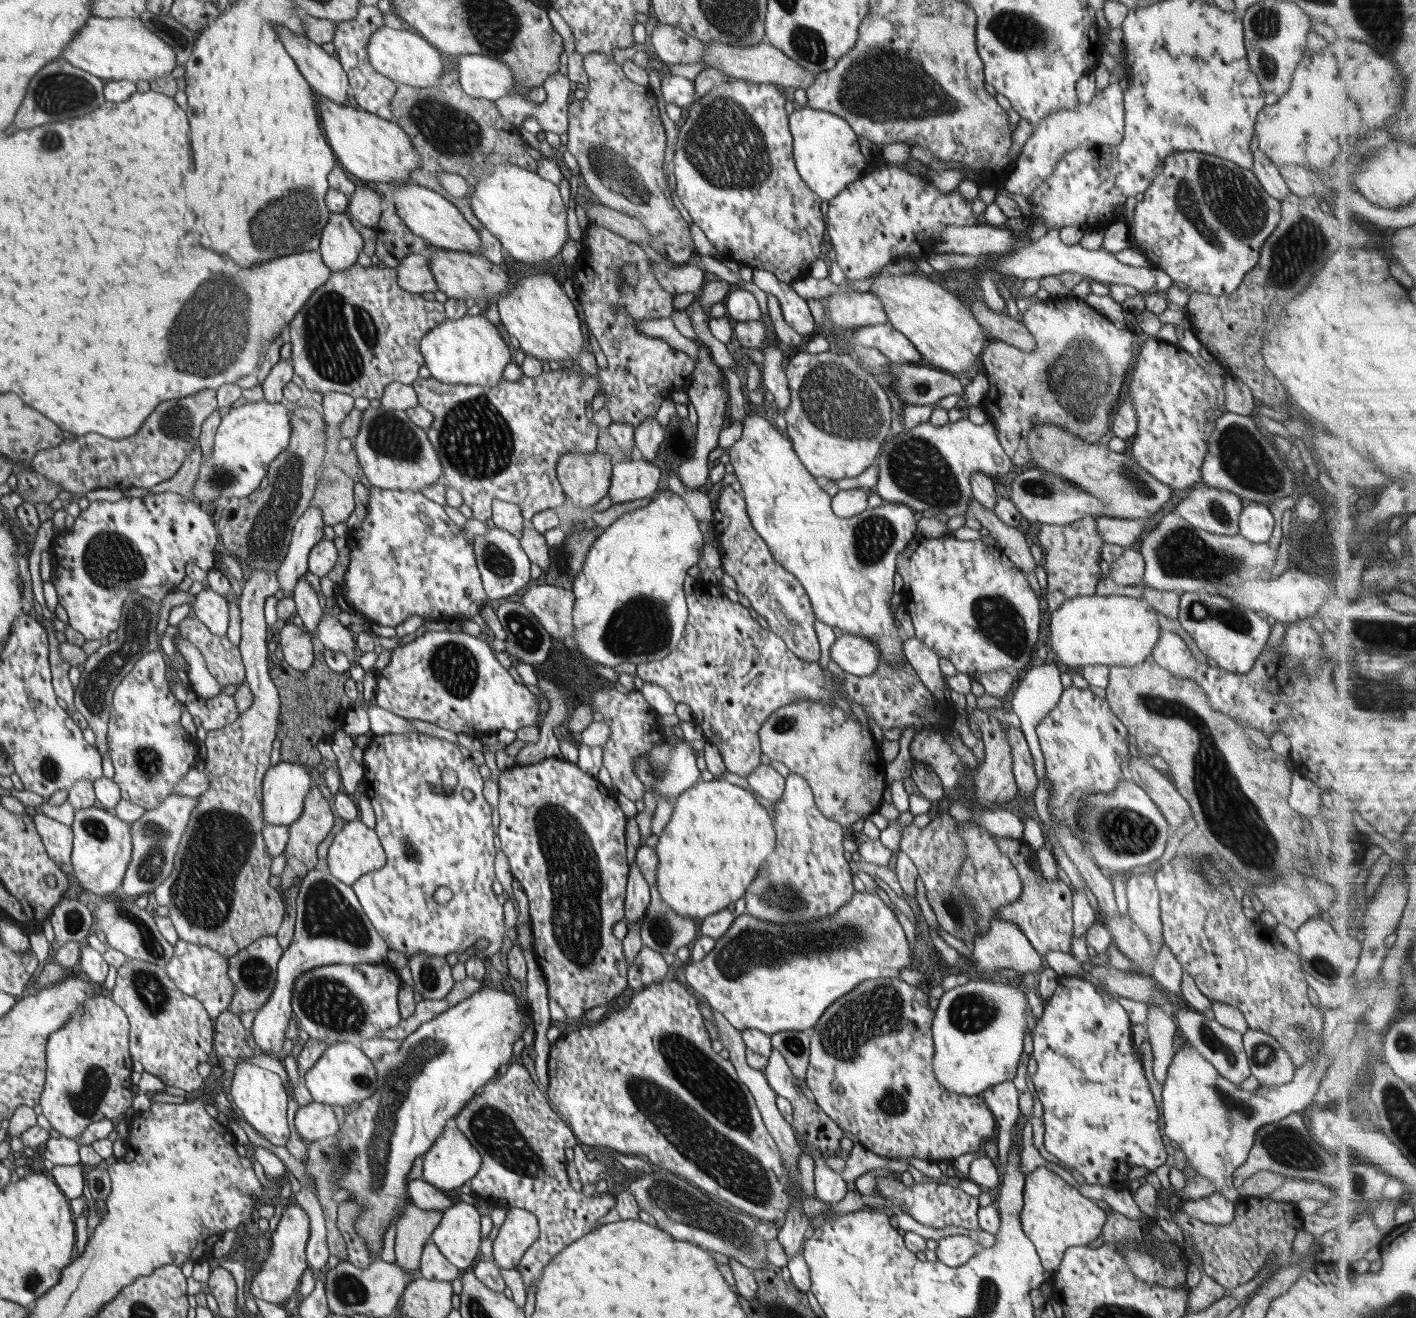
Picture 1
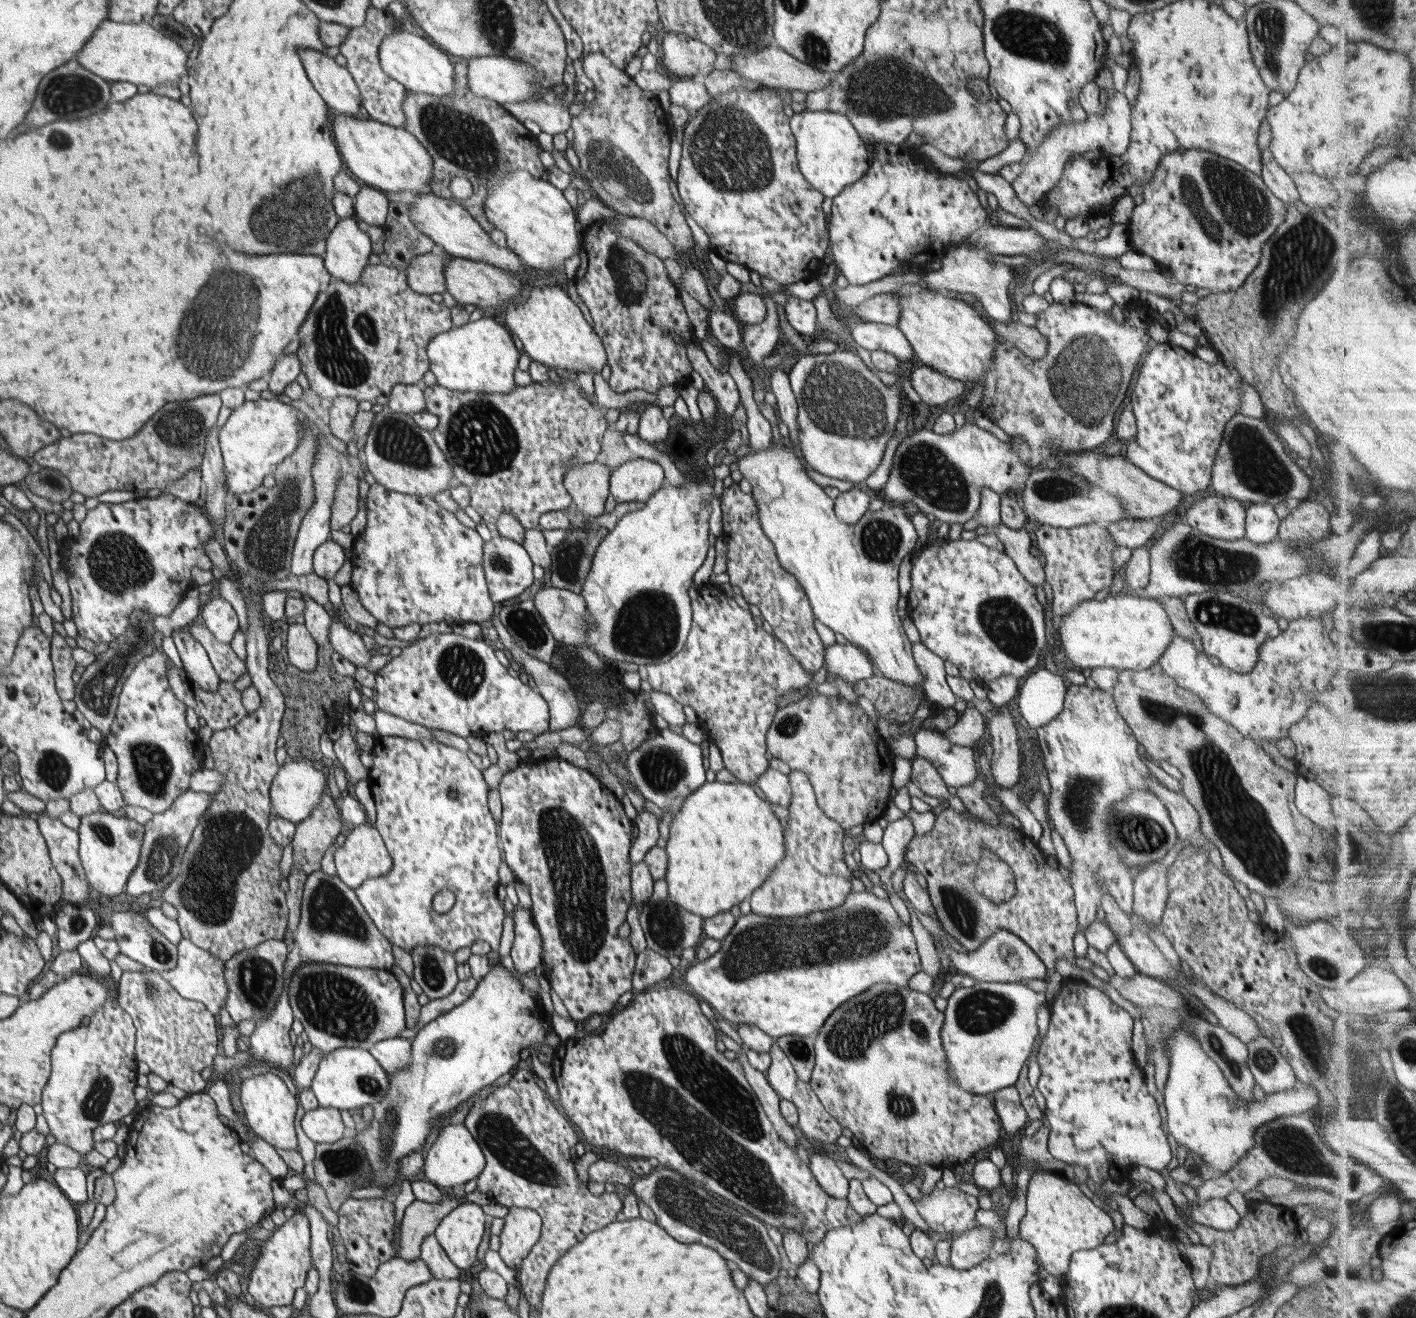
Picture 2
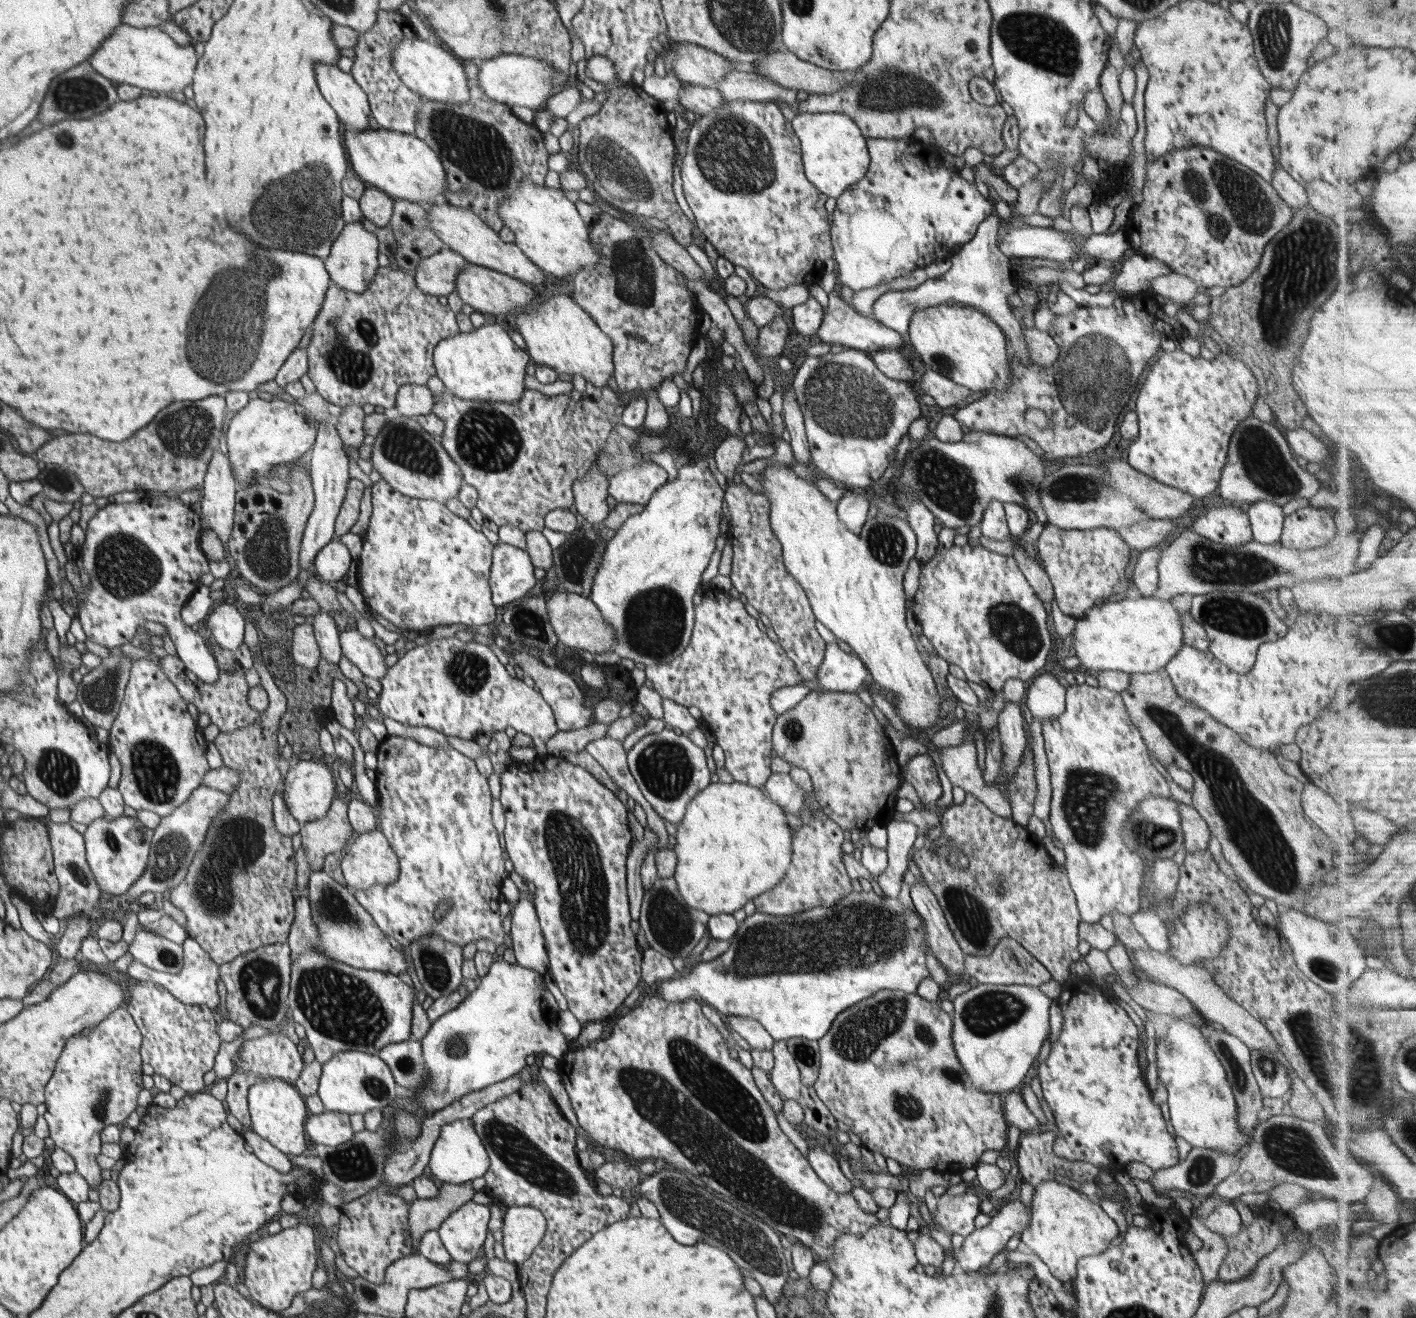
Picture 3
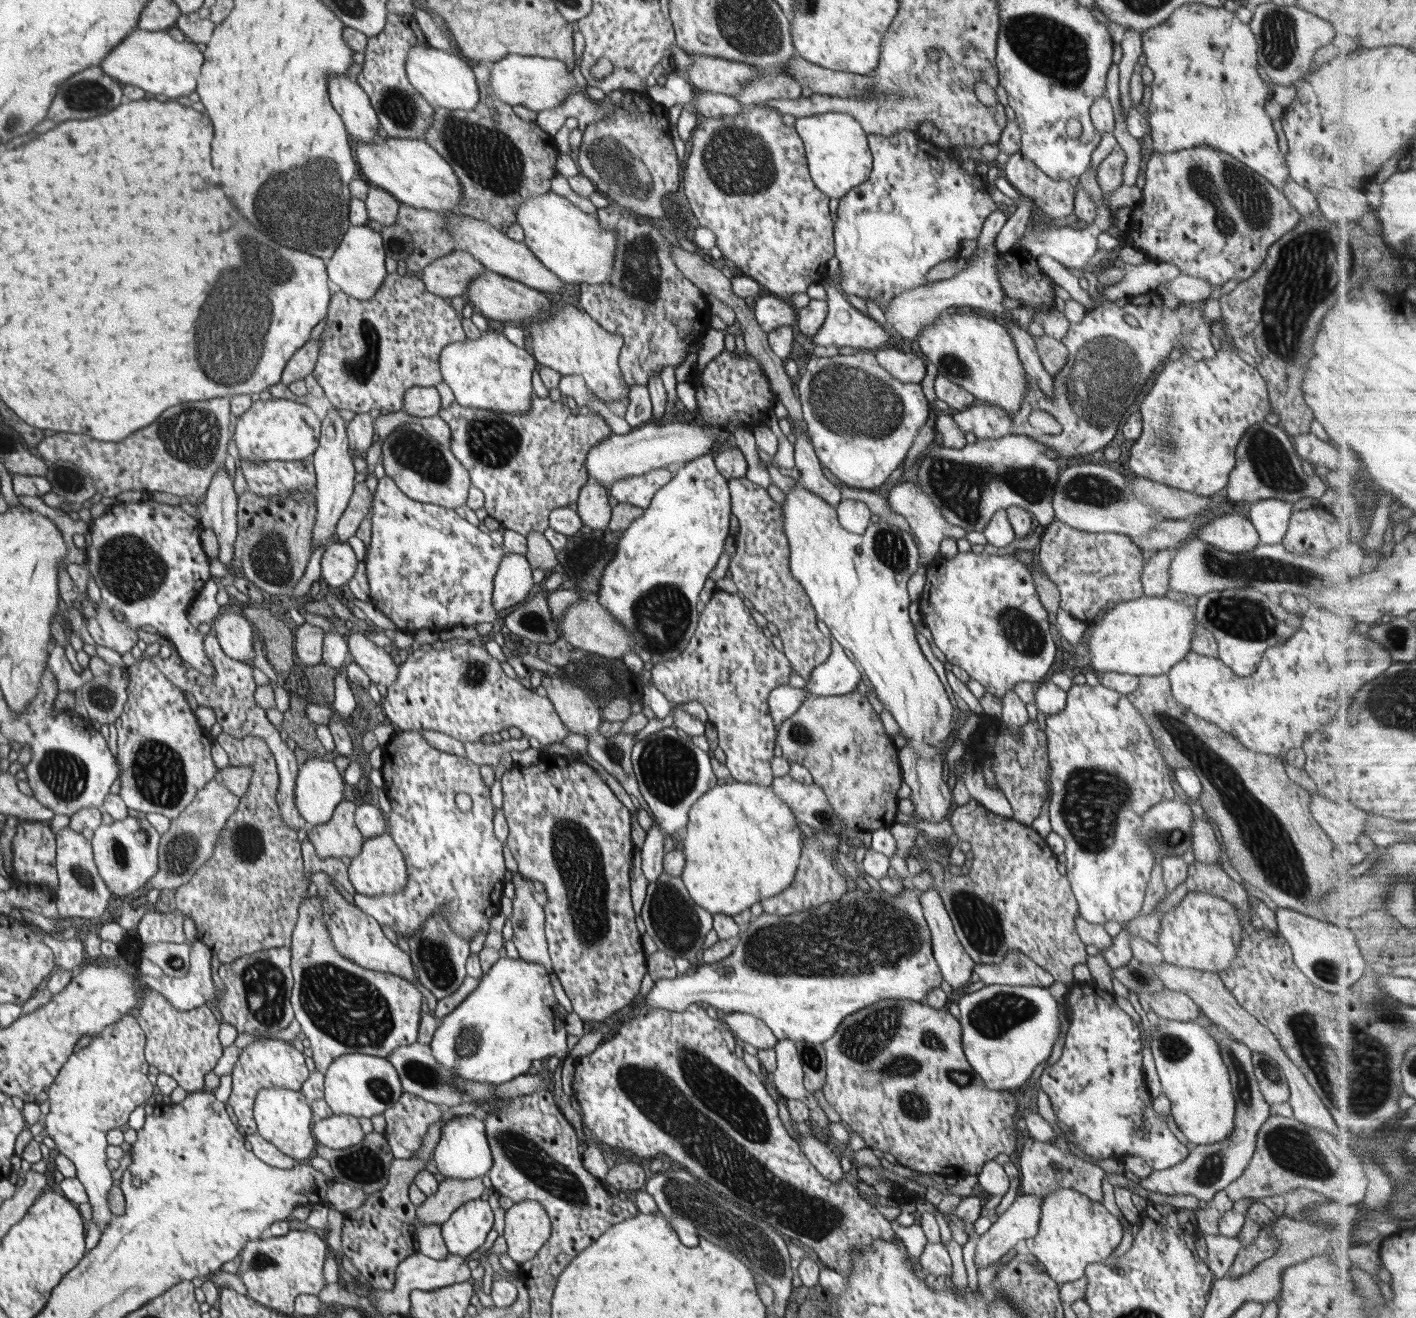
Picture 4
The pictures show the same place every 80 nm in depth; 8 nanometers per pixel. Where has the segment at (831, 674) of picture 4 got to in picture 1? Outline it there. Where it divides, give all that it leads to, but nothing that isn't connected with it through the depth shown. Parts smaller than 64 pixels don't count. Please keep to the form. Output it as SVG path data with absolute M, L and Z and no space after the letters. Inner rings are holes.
M843 632L843 635L832 644L830 658L843 672L862 677L872 674L881 660L877 644L847 632Z

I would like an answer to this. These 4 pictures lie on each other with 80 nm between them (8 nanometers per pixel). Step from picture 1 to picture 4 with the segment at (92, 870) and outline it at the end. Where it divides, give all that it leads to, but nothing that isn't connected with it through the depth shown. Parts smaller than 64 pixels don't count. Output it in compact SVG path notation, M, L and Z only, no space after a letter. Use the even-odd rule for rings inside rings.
M128 816L112 824L101 825L94 831L91 840L92 852L101 877L109 889L126 899L128 894L147 886L149 880L160 871L160 833L146 819Z

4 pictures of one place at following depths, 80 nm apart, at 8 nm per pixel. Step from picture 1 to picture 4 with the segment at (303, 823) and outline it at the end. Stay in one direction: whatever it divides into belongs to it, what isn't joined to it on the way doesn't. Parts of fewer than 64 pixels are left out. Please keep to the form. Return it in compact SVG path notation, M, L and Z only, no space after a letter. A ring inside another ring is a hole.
M344 800L336 807L330 821L307 827L308 840L314 844L314 850L316 850L318 858L334 857L341 859L346 856L354 859L354 857L358 857L362 853L362 845L364 845L364 840L366 839L355 821L356 806L358 806L357 802Z

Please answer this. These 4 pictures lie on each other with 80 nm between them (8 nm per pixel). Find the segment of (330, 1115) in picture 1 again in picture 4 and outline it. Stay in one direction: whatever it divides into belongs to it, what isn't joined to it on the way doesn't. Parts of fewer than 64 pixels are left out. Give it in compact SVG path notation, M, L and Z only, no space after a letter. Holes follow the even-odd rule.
M333 1114L330 1118L322 1118L315 1124L313 1135L320 1145L332 1150L350 1148L363 1142L365 1133L358 1123L358 1117L348 1114Z

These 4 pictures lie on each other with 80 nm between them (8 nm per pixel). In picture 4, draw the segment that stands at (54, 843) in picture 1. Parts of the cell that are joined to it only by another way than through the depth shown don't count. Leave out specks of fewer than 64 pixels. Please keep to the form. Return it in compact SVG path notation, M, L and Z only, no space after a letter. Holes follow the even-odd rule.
M65 826L56 839L57 870L59 886L54 891L54 900L58 906L58 919L63 922L73 917L87 919L90 923L96 923L104 914L110 900L110 889L101 877L95 860L95 852L92 852L92 844L69 826Z

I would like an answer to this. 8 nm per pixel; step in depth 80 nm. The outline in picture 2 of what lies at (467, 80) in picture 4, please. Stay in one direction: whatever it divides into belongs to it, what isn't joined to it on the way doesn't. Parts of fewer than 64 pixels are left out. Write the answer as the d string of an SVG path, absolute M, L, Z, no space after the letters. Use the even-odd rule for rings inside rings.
M400 30L389 34L381 42L379 56L384 72L403 84L408 91L444 97L452 95L456 89L456 80L454 80L456 72L454 72L454 64L450 62L450 58L442 50L432 46L428 38L417 33Z

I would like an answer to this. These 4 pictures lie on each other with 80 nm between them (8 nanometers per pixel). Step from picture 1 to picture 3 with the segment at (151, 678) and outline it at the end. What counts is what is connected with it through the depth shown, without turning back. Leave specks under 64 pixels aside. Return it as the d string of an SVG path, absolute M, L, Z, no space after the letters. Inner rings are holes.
M144 657L133 662L129 674L129 681L125 688L124 703L120 705L119 713L109 730L109 747L121 762L122 771L117 790L123 794L123 800L126 804L137 812L149 811L158 814L160 817L166 817L172 815L180 805L186 802L188 797L192 795L192 792L195 792L203 784L204 776L207 776L207 773L210 771L210 766L208 766L208 760L206 760L206 742L204 740L198 740L200 732L198 732L198 726L196 726L197 722L194 722L192 716L188 714L188 708L186 708L186 701L183 699L183 695L176 688L175 683L167 676L167 673L163 671L160 660L158 657L153 657L152 659L150 657Z

